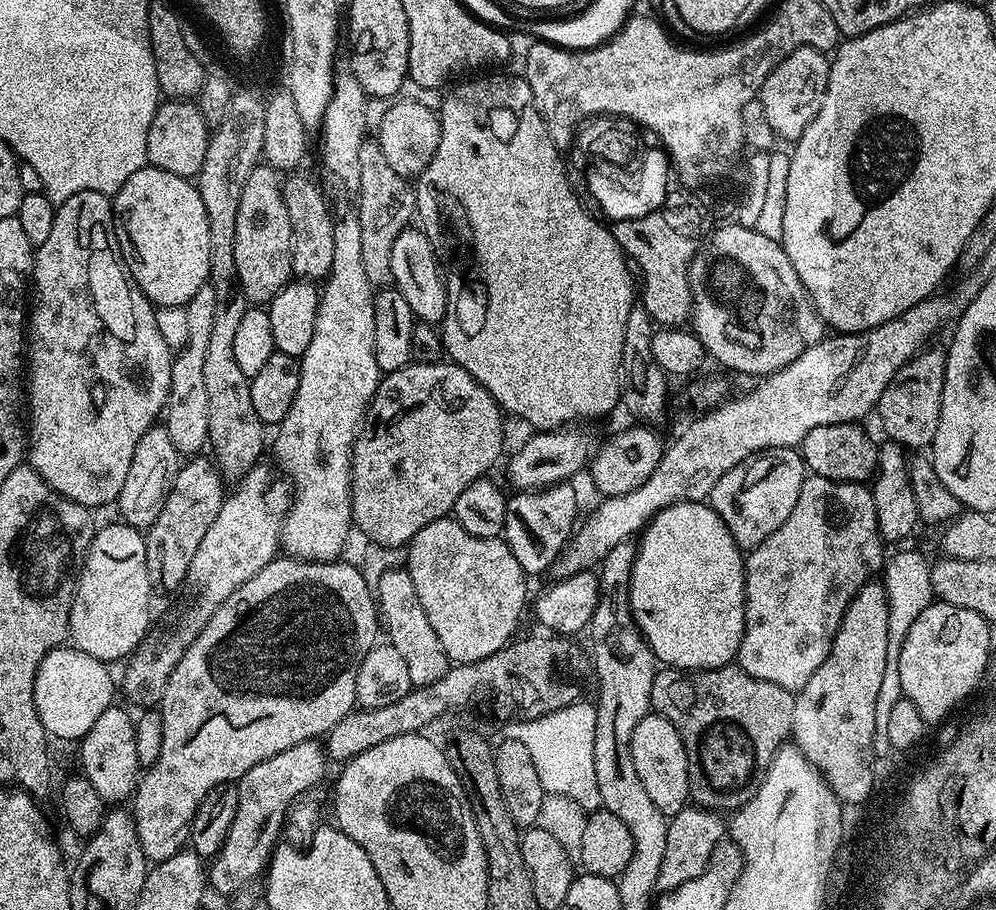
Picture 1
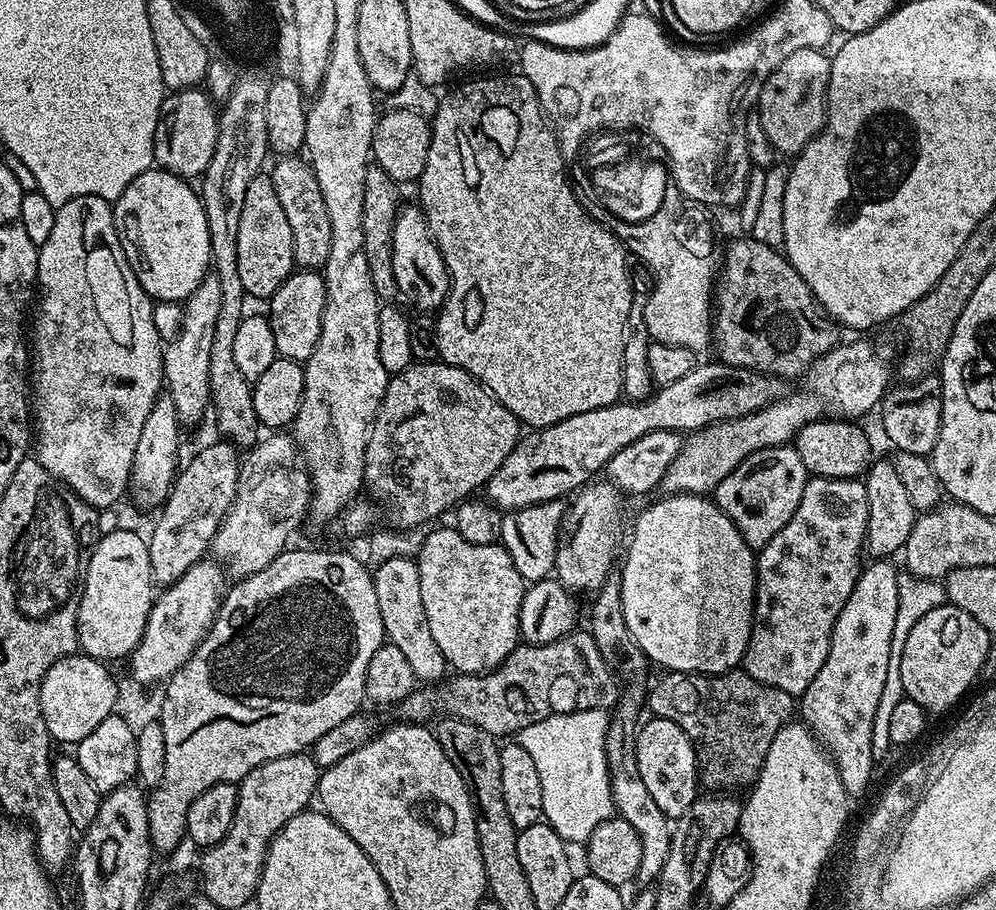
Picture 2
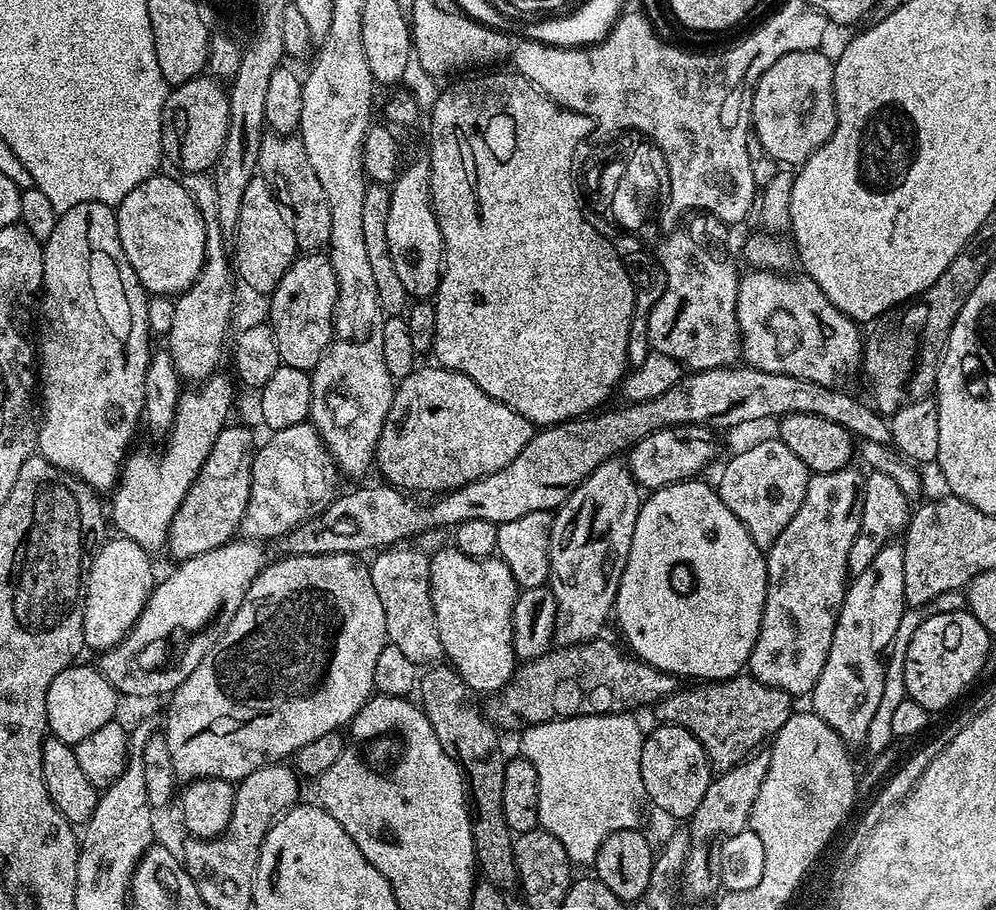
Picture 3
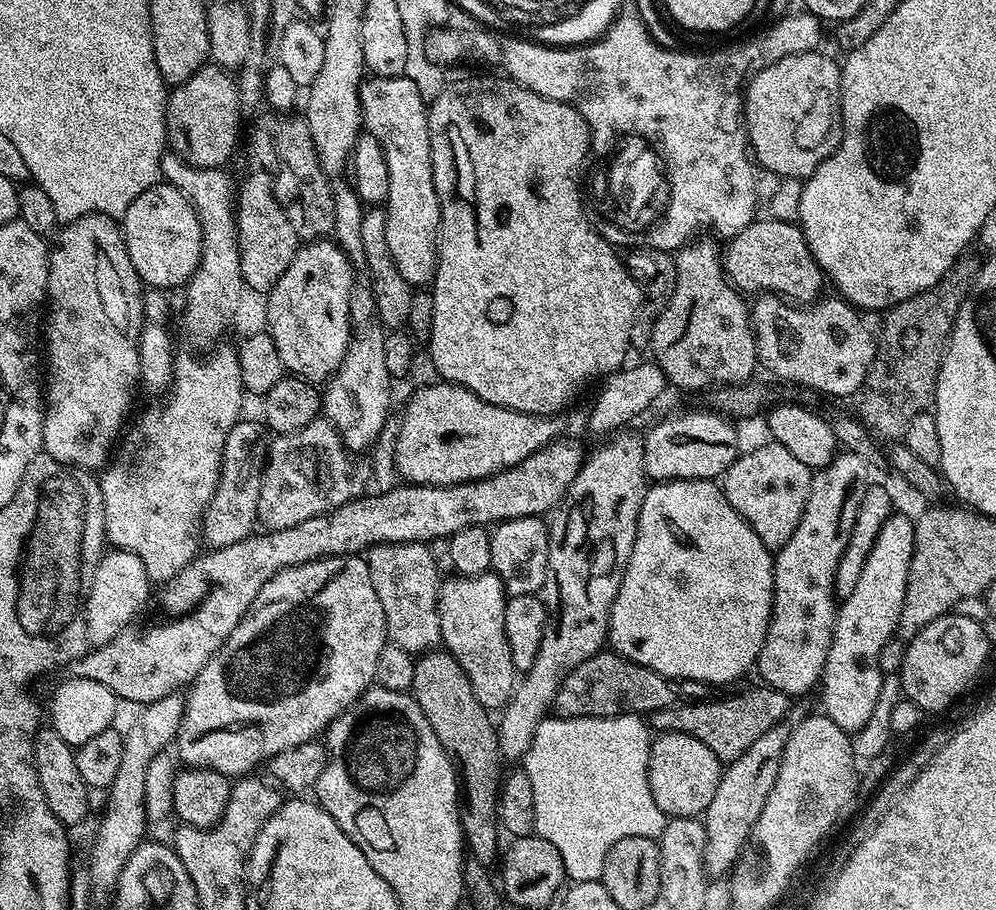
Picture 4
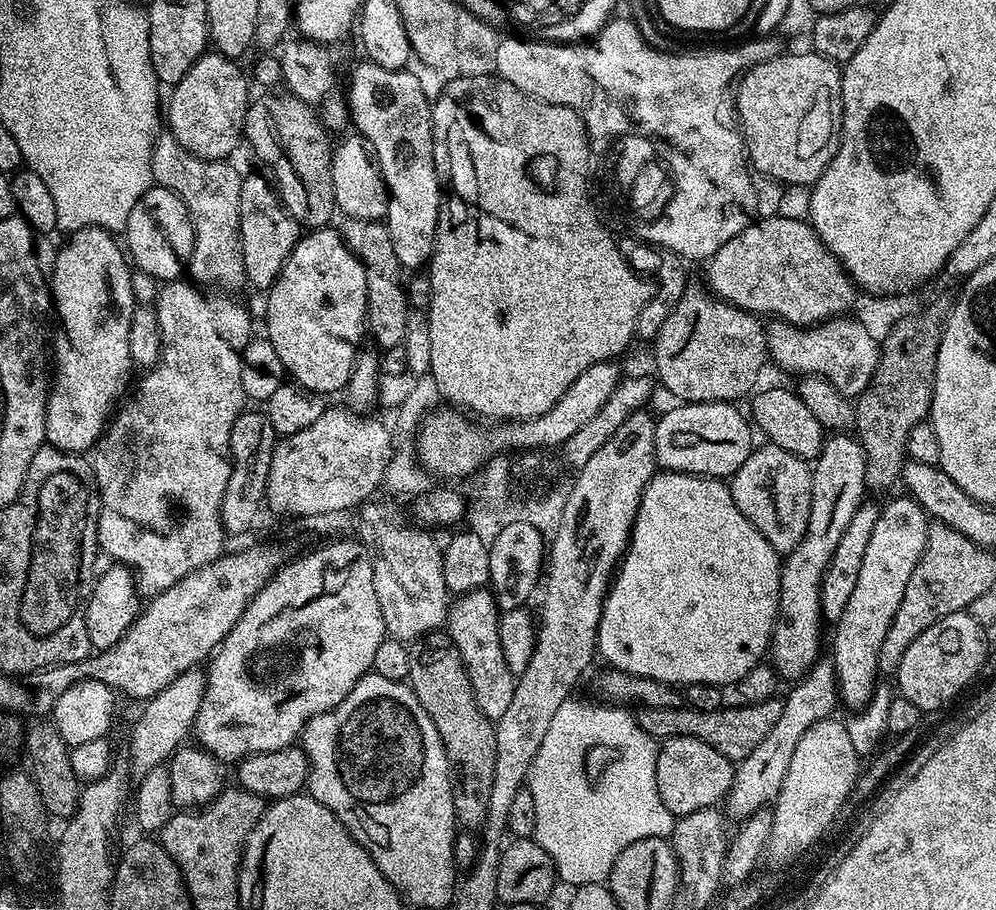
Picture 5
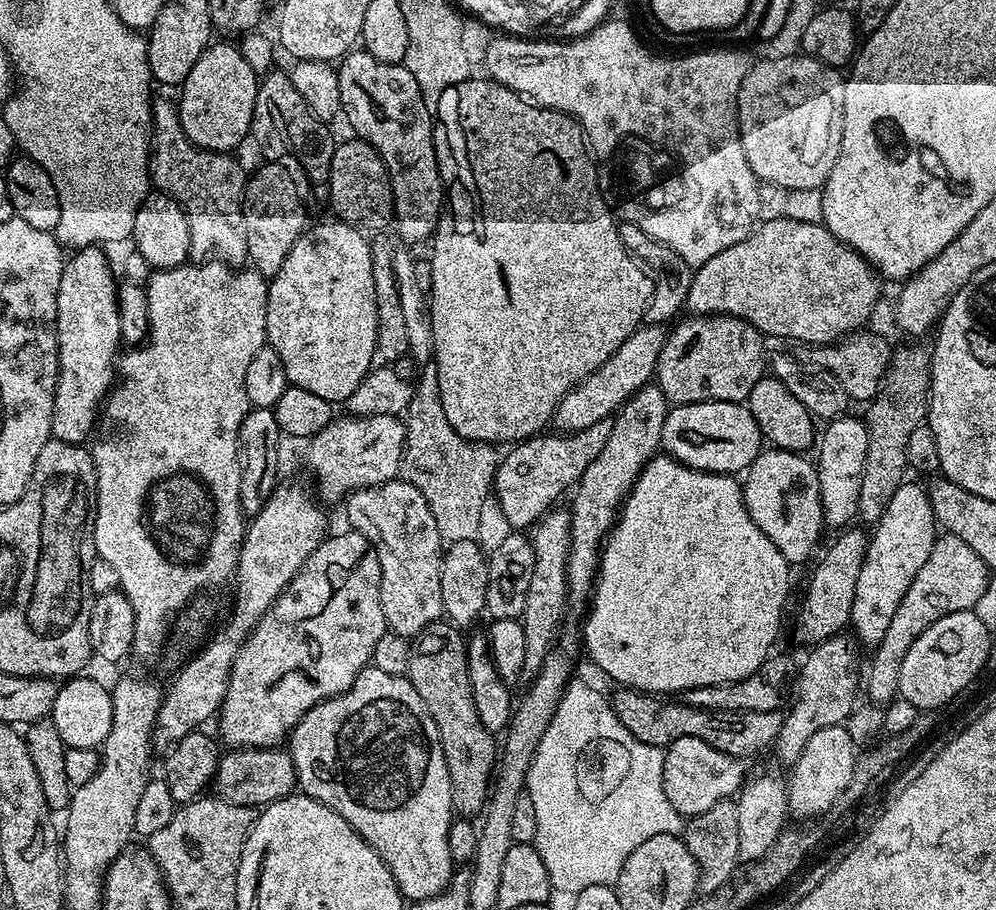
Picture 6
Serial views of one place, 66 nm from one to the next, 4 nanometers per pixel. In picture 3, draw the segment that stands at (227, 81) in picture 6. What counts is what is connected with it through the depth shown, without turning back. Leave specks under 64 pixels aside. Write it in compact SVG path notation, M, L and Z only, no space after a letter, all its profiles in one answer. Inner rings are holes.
M208 74L195 76L190 82L177 84L171 89L162 110L162 142L160 150L165 161L168 160L176 168L181 168L181 173L189 172L207 173L215 169L218 158L226 142L228 129L228 93L221 81Z

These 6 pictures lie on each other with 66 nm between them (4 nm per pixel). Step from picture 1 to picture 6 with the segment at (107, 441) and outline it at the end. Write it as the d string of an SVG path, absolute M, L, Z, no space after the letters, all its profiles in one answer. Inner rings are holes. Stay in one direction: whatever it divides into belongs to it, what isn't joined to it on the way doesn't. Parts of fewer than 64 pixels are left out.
M100 246L73 251L64 261L62 282L58 282L56 341L60 344L60 377L54 394L52 439L71 444L83 445L93 435L98 409L114 384L114 365L122 348L116 302L118 280L112 277L104 252Z

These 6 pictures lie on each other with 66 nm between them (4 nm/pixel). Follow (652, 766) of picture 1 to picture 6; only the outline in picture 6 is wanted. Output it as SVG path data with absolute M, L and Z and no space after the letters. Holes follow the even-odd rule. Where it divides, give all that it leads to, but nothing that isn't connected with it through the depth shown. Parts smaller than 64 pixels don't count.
M678 738L672 744L669 744L664 752L664 765L662 766L662 786L666 790L666 798L670 798L670 806L678 810L678 814L685 818L691 818L698 814L706 814L710 806L719 800L727 800L735 797L739 793L745 779L746 771L737 757L726 754L710 742L702 742L702 738Z

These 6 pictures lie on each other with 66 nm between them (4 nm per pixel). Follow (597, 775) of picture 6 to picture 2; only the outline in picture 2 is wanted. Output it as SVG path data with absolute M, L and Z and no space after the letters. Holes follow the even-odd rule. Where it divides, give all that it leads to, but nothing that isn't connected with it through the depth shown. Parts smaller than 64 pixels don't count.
M602 708L567 712L518 733L518 743L534 761L542 778L543 819L569 845L583 845L602 822L613 819L612 787L606 762L609 713Z

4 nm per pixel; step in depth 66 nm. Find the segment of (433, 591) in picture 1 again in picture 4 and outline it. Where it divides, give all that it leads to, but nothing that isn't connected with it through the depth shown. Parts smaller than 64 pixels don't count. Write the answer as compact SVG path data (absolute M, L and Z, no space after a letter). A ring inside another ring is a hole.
M491 570L480 576L452 574L441 583L436 601L443 647L466 670L474 698L486 709L503 709L518 683L514 658L510 658L510 642L506 642L504 611L508 600L503 582Z

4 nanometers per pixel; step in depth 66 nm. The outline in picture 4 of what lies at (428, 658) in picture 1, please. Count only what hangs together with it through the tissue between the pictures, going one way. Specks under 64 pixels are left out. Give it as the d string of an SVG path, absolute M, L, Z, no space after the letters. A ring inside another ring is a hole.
M378 544L366 552L370 582L374 582L374 590L378 594L378 602L382 602L382 610L388 628L388 640L402 646L402 650L413 654L423 654L435 649L441 643L440 619L438 618L437 596L440 595L442 575L438 565L438 557L433 554L427 544Z

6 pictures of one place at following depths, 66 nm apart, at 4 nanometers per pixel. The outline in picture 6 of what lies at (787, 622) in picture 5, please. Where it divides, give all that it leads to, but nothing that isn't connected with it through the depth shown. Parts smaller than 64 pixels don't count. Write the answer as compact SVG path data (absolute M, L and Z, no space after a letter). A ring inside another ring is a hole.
M845 414L836 420L827 421L825 428L828 429L825 432L823 429L818 436L820 453L814 456L814 463L824 507L824 522L829 529L843 529L845 526L851 525L858 516L858 494L866 466L868 426L861 417L859 420L858 417L852 415Z

